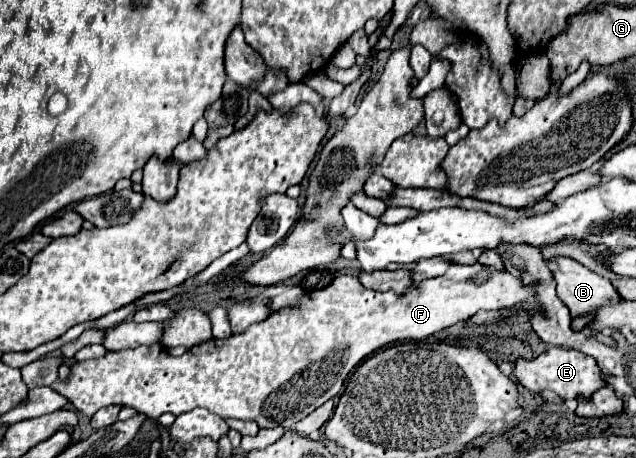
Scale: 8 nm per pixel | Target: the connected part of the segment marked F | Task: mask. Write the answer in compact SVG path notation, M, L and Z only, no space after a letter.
M473 264L473 266L451 266L443 276L429 278L423 282L415 282L409 290L395 294L393 290L377 292L365 288L357 276L337 276L327 288L307 292L297 306L287 306L285 310L277 310L269 314L267 320L249 326L249 330L241 334L233 334L229 338L217 340L211 338L187 350L183 356L171 356L163 346L139 346L131 350L109 352L101 358L91 358L83 362L75 362L71 366L69 378L51 384L55 392L65 396L69 404L75 406L77 412L85 416L93 416L99 408L117 404L131 406L137 412L147 414L157 420L161 414L171 412L175 416L191 412L201 406L221 418L237 418L237 420L253 420L259 428L283 426L291 428L295 422L311 414L315 408L337 396L343 388L343 382L353 368L363 362L363 358L371 356L383 346L403 342L403 340L423 340L431 334L437 334L457 322L465 322L473 318L481 310L501 310L511 308L519 302L533 298L535 286L523 286L521 276L513 276L507 270L497 272L489 266Z

